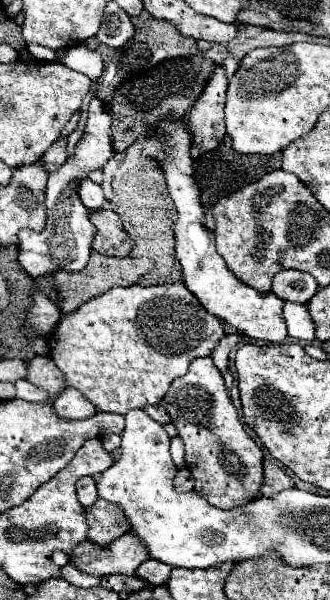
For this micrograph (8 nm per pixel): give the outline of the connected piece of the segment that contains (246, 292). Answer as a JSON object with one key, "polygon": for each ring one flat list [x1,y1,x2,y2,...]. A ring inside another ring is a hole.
{"polygon":[[161,121,159,127,147,135,145,141,145,153,155,161,159,161,165,171,169,193,179,213,175,223,175,251,181,263,183,283,189,291,193,291,197,301,211,315,229,323,233,329,241,331,251,339,281,343,285,339,283,301,273,293,261,297,255,289,237,281,237,277,233,277,223,257,215,249,213,231,205,229,205,213,199,201,199,187,193,179,193,159,189,155,189,147,191,147,191,137,181,121]]}

